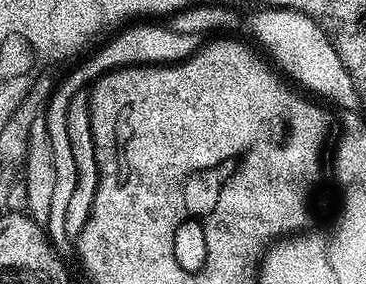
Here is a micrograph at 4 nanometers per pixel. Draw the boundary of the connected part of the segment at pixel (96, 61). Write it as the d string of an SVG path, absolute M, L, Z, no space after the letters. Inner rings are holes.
M141 22L138 24L126 27L129 29L119 33L89 60L69 73L59 86L57 84L54 87L49 101L47 101L44 116L47 122L49 140L53 146L53 165L56 170L56 182L54 183L53 200L45 231L52 244L59 250L65 249L64 247L69 244L69 239L65 234L64 223L68 217L66 215L66 207L69 203L69 198L72 197L75 179L77 178L77 171L73 164L72 151L70 150L67 135L67 107L69 101L71 101L75 92L86 89L91 83L102 77L105 72L110 72L115 68L162 66L167 63L163 56L171 56L171 52L183 52L183 40L179 40L179 34L174 33L169 27L159 22ZM138 24L141 25L137 26ZM149 24L155 25L151 26Z

